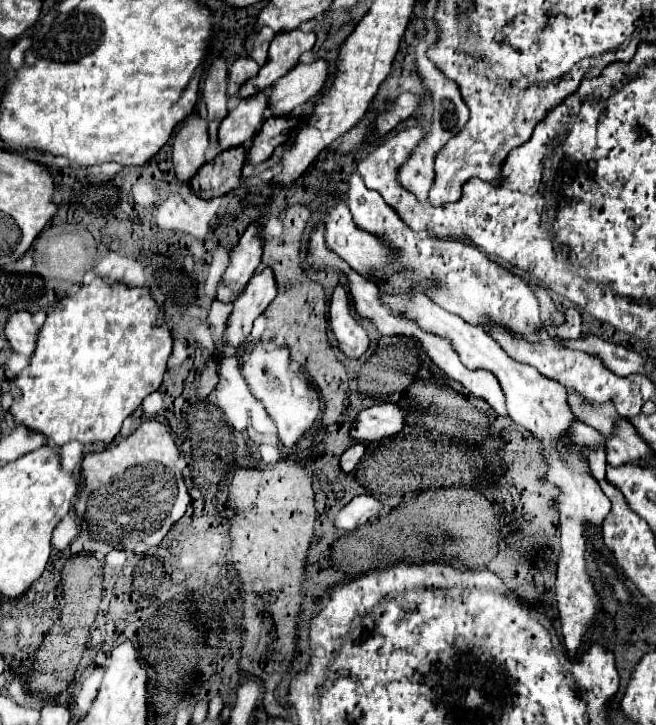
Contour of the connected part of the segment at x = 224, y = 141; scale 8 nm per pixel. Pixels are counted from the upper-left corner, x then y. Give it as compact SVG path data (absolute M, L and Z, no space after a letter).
M258 92L248 100L238 100L236 104L230 106L226 118L222 120L220 128L218 128L218 144L222 150L230 150L230 148L238 148L238 146L246 146L252 136L260 130L262 122L264 122L264 112L268 112L268 94L266 92Z

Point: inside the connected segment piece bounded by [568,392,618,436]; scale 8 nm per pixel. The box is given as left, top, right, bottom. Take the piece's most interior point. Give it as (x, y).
(600, 416)

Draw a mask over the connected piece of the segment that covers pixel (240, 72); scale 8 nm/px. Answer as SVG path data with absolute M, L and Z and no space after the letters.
M238 58L228 72L228 96L236 98L236 92L240 90L244 80L248 80L250 76L256 76L258 70L260 66L252 58Z

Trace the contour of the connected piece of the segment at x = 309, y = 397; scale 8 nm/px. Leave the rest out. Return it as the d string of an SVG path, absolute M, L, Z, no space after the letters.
M258 340L254 352L250 354L250 362L264 362L266 372L270 372L270 380L274 382L274 388L270 388L270 394L266 394L266 410L276 420L278 426L278 438L286 448L292 448L292 444L298 444L298 440L314 426L318 412L320 412L320 400L316 388L310 386L304 372L294 370L290 364L288 348L278 346L272 352L266 350L270 340Z

